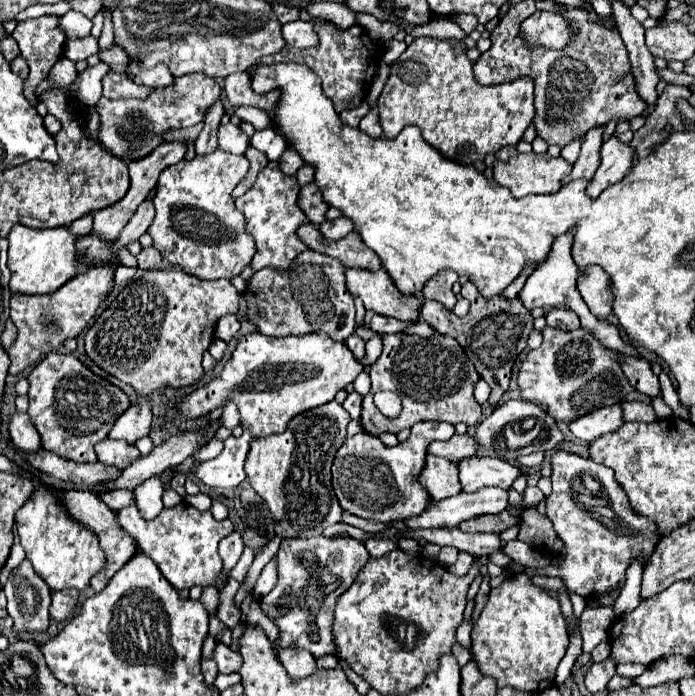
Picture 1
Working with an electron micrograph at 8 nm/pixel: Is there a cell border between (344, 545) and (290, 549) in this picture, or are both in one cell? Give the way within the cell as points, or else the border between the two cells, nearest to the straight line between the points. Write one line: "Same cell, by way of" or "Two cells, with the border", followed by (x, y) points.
Same cell, by way of (317, 543)

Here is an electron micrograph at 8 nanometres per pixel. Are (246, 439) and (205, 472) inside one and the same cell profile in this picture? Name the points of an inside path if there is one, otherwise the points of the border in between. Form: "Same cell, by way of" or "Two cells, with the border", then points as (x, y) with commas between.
Same cell, by way of (234, 466), (210, 473)

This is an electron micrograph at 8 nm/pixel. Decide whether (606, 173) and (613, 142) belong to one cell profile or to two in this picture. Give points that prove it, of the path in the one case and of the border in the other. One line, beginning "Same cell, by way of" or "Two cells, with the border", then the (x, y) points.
Same cell, by way of (607, 173), (617, 165)

